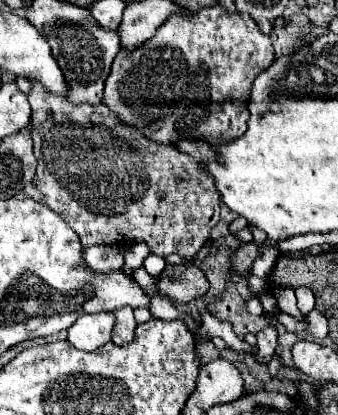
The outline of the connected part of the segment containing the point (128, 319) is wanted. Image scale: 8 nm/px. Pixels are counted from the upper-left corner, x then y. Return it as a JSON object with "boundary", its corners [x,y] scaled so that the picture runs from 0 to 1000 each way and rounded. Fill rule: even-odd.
{"boundary":[[[358,742],[340,752],[340,790],[328,819],[340,829],[382,829],[393,819],[393,795],[405,776],[393,766],[393,742]]]}

